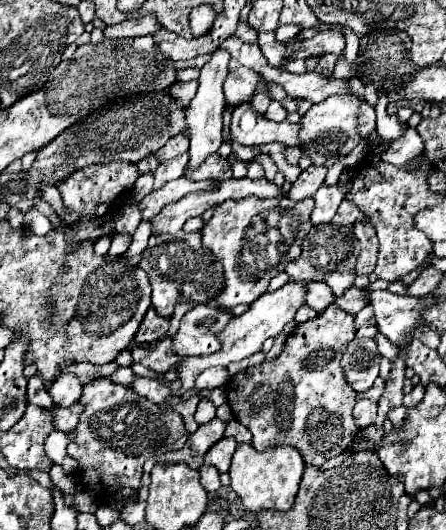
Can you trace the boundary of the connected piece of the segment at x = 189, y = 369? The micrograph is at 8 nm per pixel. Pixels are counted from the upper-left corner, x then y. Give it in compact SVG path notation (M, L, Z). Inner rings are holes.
M288 281L286 285L282 285L278 291L272 291L272 293L264 293L262 297L258 297L244 315L238 315L238 317L232 317L230 323L222 329L220 333L220 341L222 341L222 349L214 355L206 355L206 357L184 357L178 365L178 375L180 375L180 381L186 385L186 391L190 391L194 387L194 379L198 373L202 373L204 369L208 367L214 367L214 365L220 365L220 367L226 367L234 361L240 361L244 357L250 357L252 353L258 353L262 349L262 343L268 339L268 337L276 337L282 333L284 325L290 323L296 315L296 311L306 303L306 285L300 283L300 281Z

